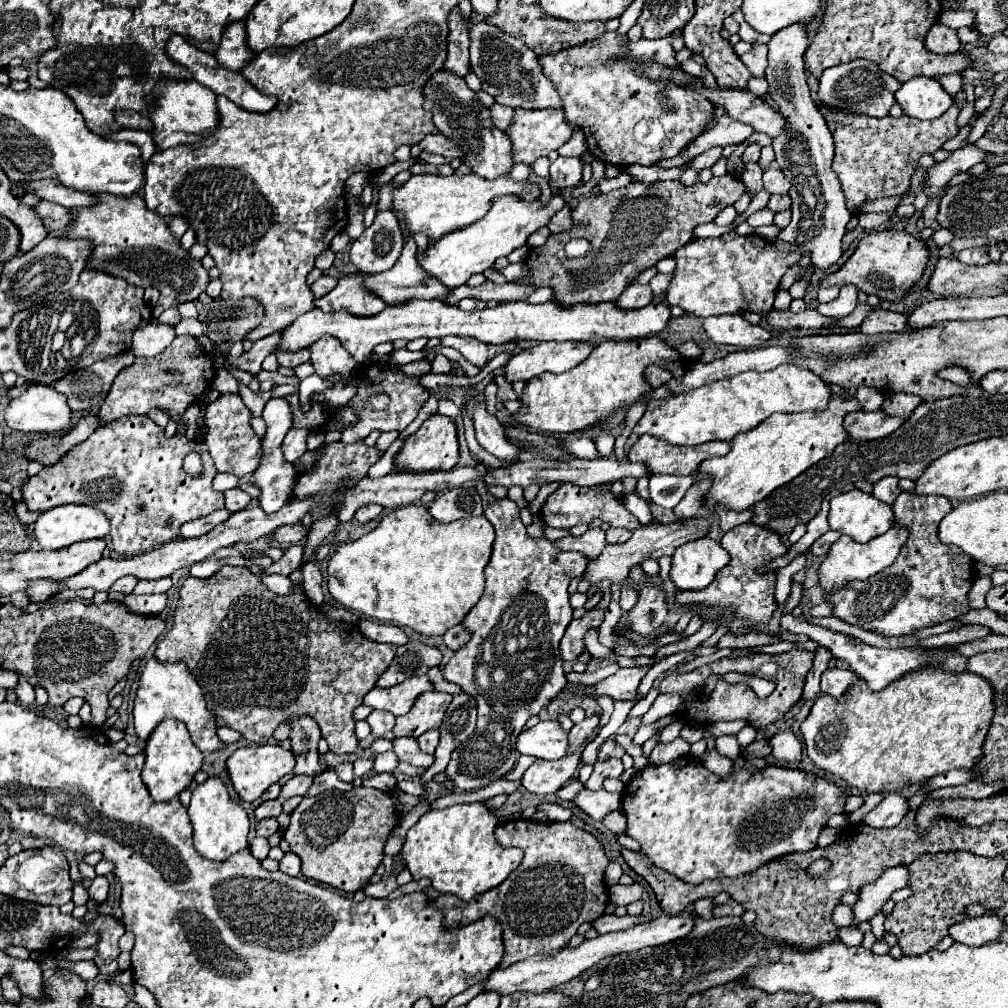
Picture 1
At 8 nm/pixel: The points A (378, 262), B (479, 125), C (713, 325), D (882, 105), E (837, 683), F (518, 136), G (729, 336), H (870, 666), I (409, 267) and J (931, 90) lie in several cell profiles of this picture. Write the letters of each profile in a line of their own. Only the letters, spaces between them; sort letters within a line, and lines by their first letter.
A
B
C G
D
E
F
H
I
J

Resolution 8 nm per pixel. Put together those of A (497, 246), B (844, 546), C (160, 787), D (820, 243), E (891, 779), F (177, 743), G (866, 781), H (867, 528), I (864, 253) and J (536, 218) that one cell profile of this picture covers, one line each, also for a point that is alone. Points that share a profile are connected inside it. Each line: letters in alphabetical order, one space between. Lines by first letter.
A J
B
C F
D
E G
H
I

